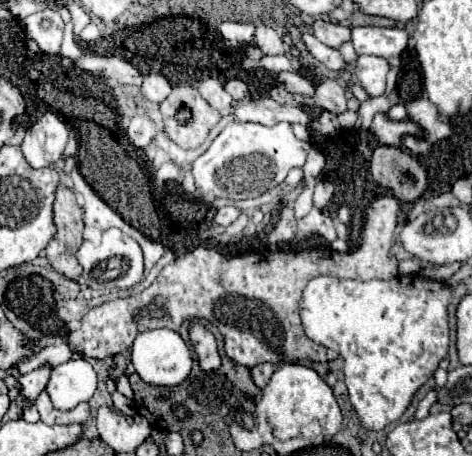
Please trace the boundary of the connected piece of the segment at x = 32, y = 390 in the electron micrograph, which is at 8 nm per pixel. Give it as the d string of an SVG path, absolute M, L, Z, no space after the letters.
M41 365L39 369L35 369L31 373L19 375L19 383L23 385L23 397L35 401L35 397L47 387L51 371L53 371L51 365Z

